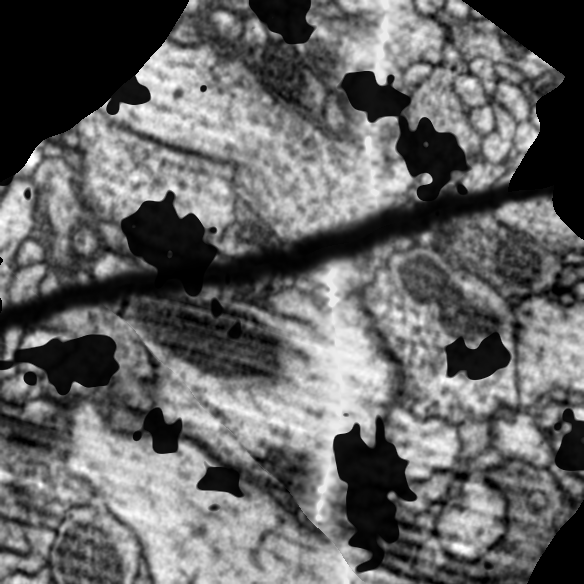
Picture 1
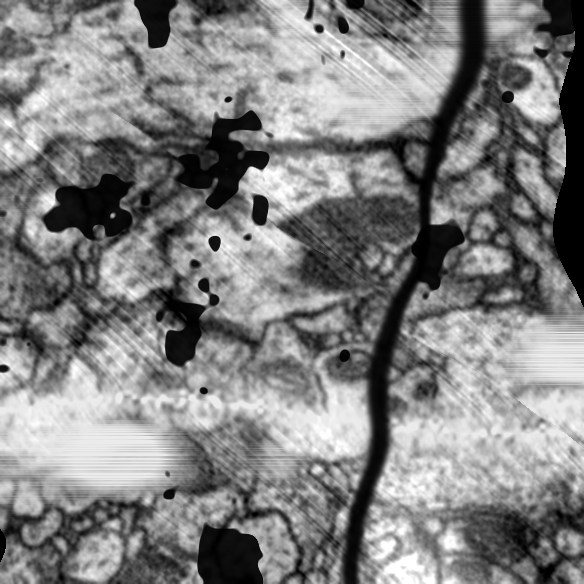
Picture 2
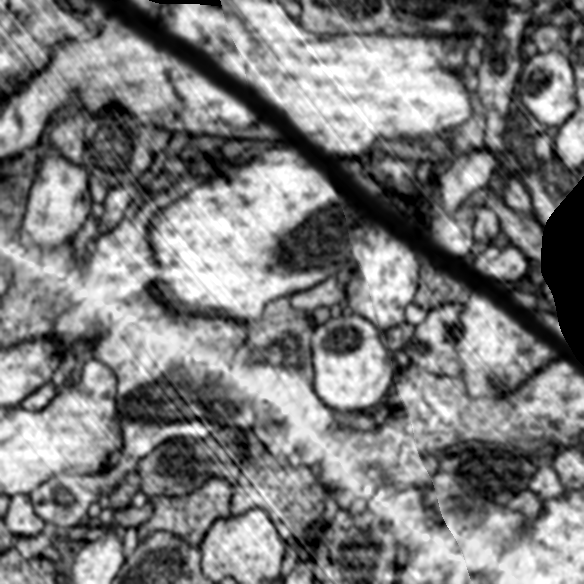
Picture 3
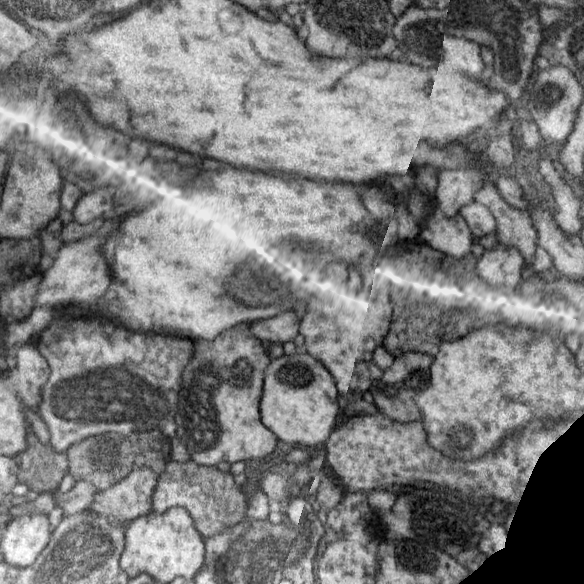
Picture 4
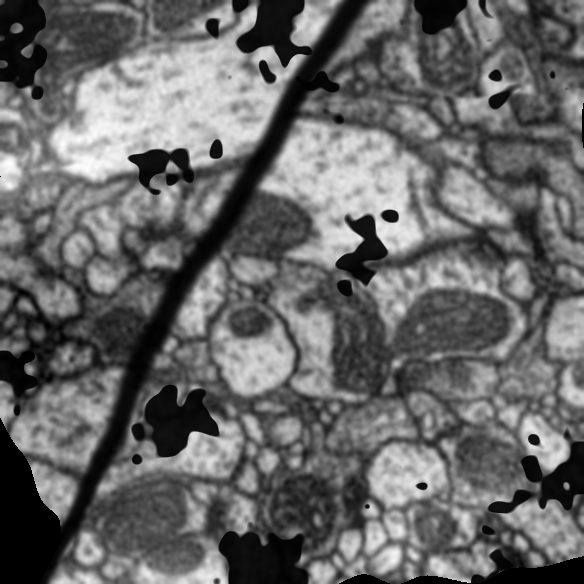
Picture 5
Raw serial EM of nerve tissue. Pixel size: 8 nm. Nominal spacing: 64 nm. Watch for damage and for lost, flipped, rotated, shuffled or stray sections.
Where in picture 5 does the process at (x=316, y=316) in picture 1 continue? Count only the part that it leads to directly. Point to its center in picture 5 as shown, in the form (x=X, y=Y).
(x=248, y=270)

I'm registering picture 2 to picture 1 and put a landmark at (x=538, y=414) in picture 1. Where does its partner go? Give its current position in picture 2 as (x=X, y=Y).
(x=57, y=357)

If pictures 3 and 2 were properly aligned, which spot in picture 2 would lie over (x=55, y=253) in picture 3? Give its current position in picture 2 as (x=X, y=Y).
(x=58, y=256)

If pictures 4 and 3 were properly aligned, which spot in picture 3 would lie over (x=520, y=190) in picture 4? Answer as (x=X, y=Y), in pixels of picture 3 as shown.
(x=519, y=181)

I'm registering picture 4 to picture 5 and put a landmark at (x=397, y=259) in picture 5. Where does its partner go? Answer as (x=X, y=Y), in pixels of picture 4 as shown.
(x=144, y=331)

